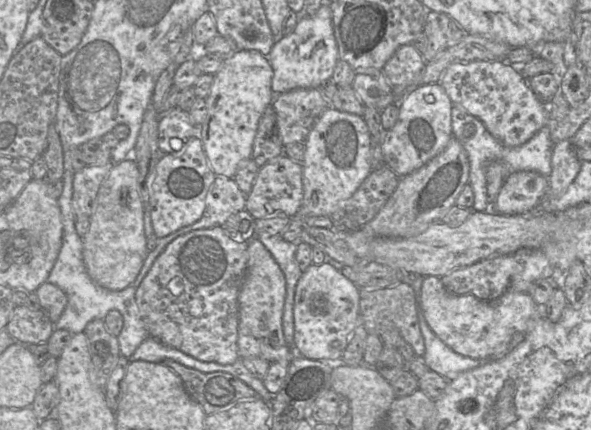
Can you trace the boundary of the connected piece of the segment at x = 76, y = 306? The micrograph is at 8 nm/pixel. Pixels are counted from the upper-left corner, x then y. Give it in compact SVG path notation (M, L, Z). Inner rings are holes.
M65 170L62 178L63 191L58 198L63 224L62 246L47 279L48 282L63 290L68 298L68 303L62 315L59 320L53 324L54 330L65 329L72 334L84 332L86 325L91 320L103 320L110 310L115 309L119 311L123 317L123 327L117 336L120 354L129 358L137 347L149 336L135 301L137 288L130 285L120 291L110 291L97 285L88 275L82 255L82 238L78 236L75 230L75 216L72 208L74 173L75 172Z

